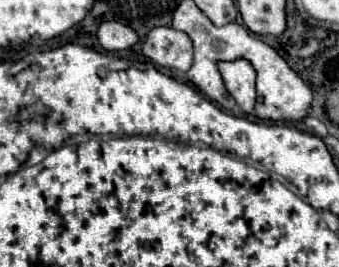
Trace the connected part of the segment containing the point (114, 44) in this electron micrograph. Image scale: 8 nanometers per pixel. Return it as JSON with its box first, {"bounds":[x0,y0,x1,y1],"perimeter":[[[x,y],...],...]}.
{"bounds":[97,21,129,51],"perimeter":[[[117,21],[101,23],[97,39],[105,51],[123,51],[129,49],[129,27]]]}

